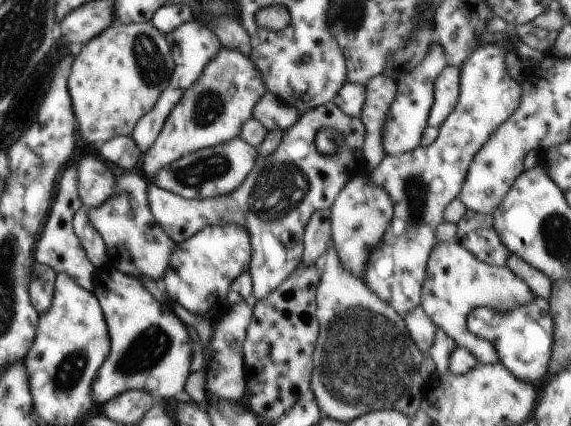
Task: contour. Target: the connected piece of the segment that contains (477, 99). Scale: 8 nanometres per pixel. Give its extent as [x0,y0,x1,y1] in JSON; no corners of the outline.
[363,43,522,318]

